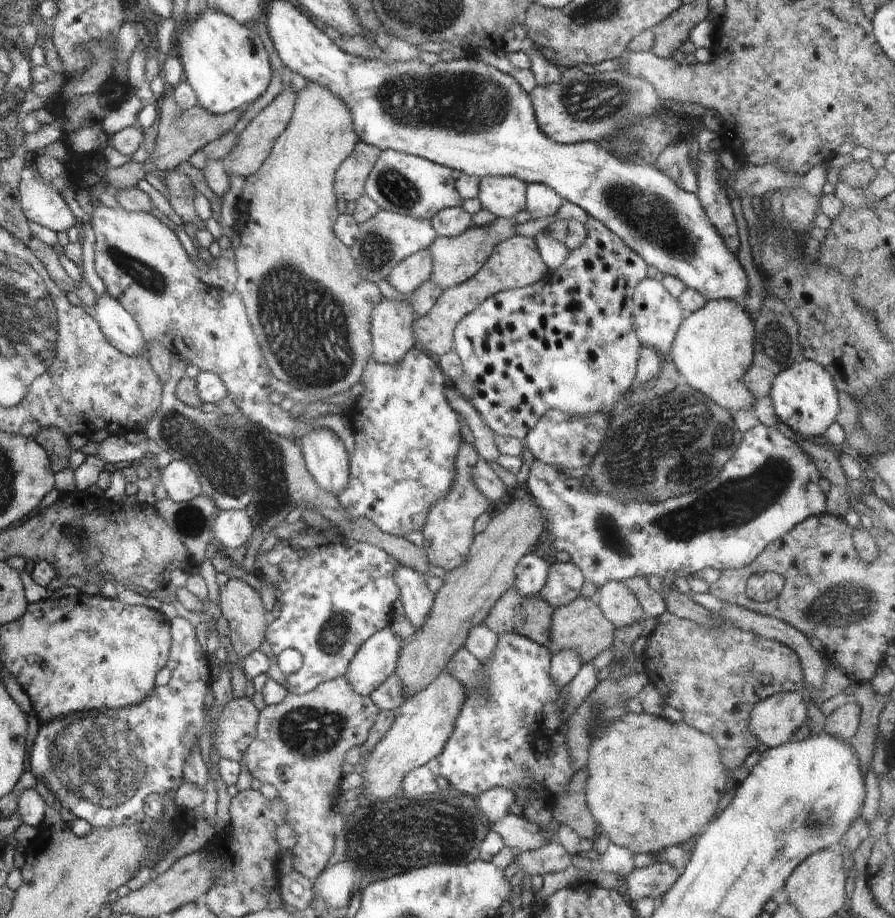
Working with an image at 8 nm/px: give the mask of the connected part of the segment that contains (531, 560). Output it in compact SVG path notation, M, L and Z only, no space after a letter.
M524 555L515 568L513 589L522 596L538 594L546 584L549 568L542 555Z

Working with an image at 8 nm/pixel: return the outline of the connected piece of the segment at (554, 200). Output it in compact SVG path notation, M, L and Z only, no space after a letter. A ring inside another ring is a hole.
M542 183L527 184L525 197L525 210L534 220L556 215L557 210L565 203L554 189Z

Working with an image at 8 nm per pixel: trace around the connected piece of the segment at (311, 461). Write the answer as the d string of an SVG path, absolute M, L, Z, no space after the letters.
M315 427L297 440L306 468L328 492L337 494L348 482L349 456L336 432Z

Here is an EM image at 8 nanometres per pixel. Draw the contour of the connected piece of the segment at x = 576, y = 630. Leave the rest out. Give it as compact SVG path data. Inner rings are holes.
M580 595L576 600L566 604L566 606L555 607L552 611L550 625L550 640L547 648L551 654L576 648L582 660L592 661L600 652L611 648L614 644L614 624L608 620L598 603L594 602L590 596Z

